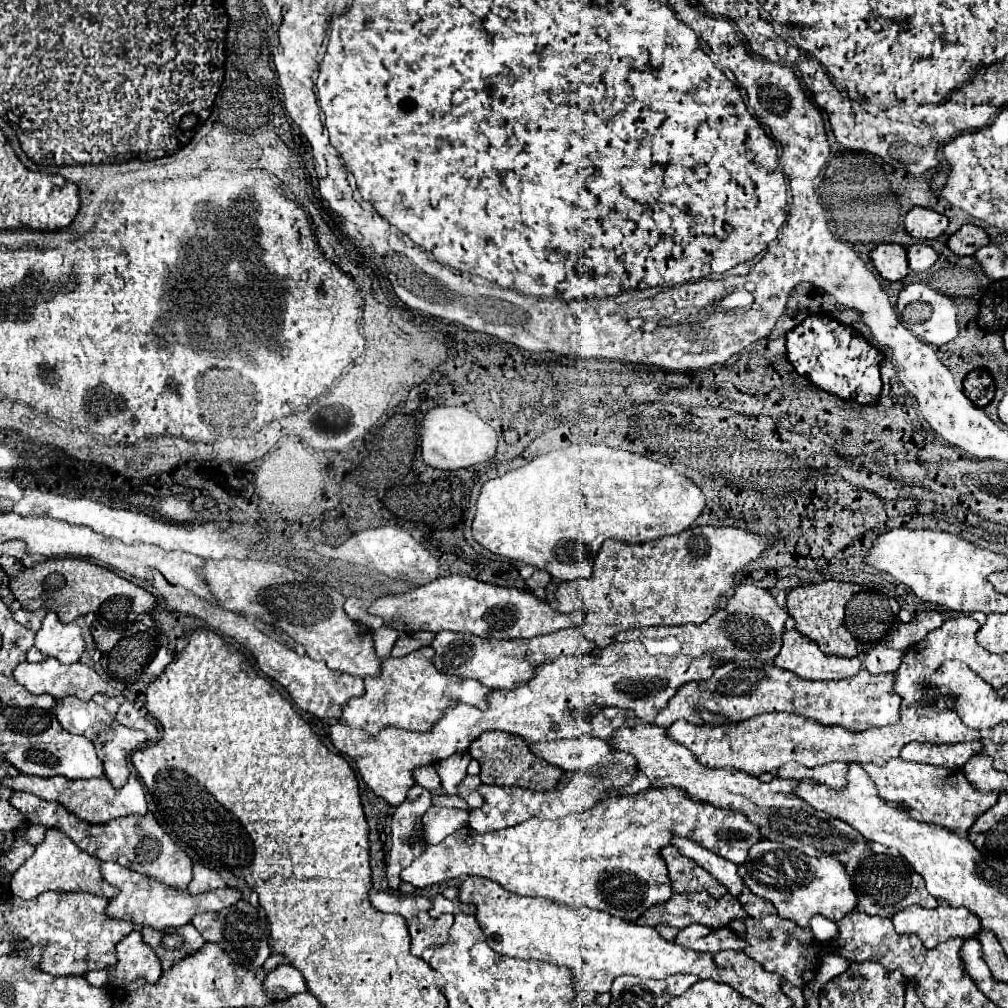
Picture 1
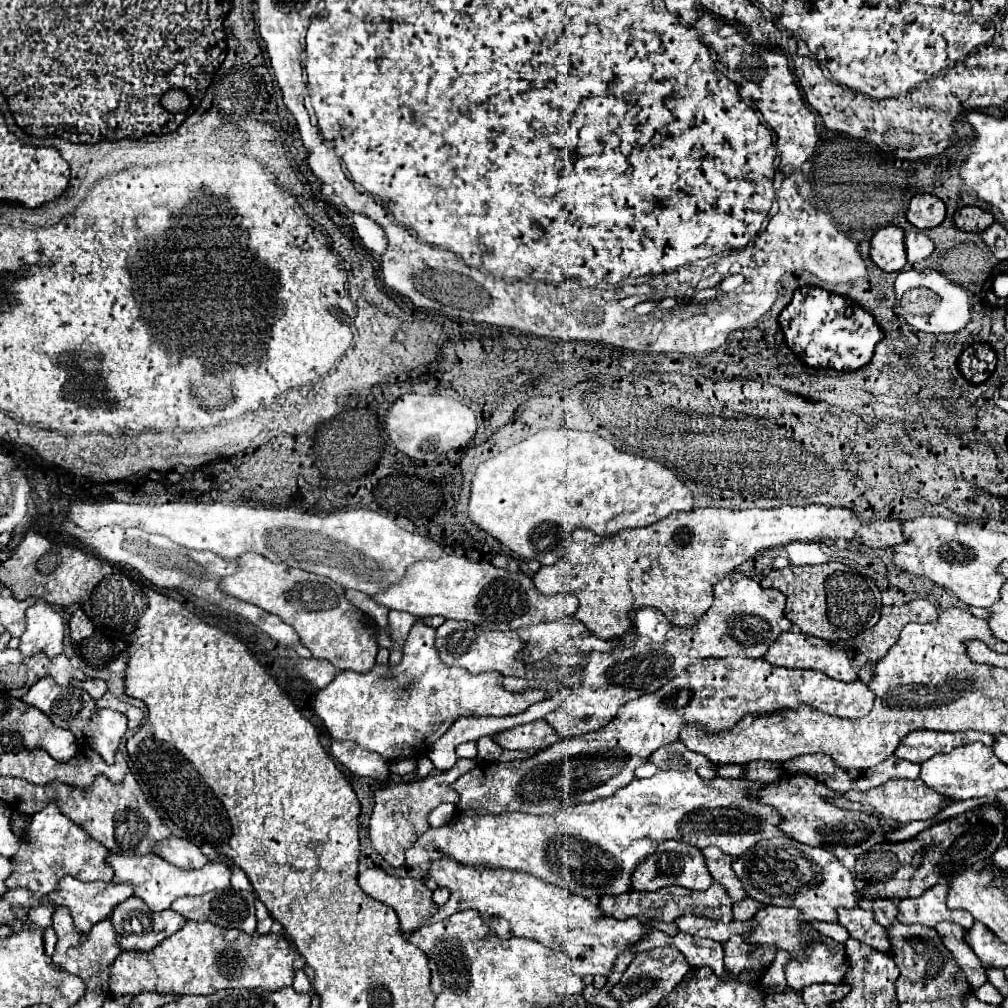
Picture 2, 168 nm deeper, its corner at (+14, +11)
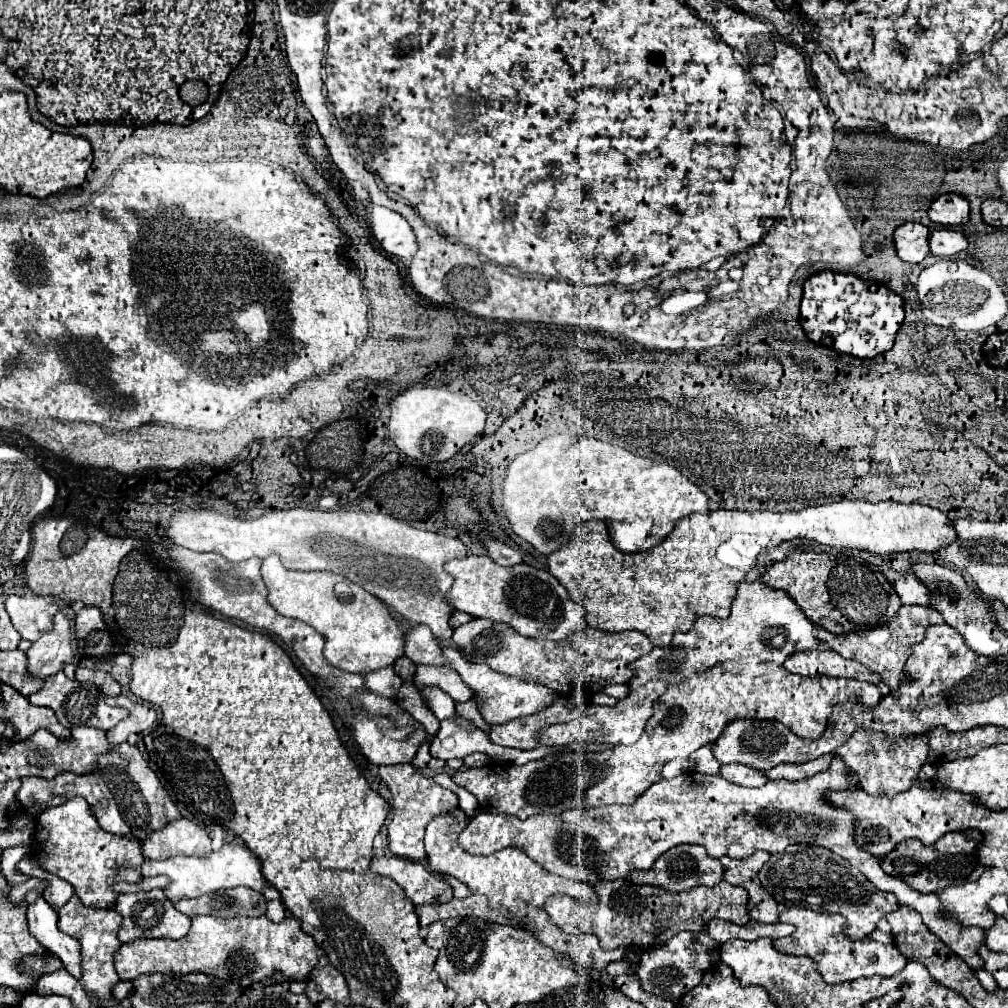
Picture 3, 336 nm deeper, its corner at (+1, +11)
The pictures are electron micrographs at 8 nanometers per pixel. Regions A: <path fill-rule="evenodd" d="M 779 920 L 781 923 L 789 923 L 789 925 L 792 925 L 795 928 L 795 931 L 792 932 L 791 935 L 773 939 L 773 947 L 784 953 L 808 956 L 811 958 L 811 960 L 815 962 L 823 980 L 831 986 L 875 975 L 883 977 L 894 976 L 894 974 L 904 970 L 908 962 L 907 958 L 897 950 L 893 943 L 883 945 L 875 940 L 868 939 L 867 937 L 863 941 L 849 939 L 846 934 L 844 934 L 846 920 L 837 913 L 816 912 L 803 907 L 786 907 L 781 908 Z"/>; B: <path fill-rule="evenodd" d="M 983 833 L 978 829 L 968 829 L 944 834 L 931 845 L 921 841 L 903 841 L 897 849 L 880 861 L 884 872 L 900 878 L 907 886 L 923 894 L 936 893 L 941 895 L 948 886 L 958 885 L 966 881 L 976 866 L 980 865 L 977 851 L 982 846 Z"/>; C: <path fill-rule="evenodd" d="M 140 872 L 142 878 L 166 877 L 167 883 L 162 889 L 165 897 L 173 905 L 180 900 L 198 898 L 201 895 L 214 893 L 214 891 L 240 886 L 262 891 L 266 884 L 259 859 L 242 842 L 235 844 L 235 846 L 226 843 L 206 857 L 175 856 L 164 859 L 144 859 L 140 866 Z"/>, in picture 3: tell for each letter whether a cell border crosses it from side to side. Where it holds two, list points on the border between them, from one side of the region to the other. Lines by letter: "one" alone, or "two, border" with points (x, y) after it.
A: one
B: one
C: one

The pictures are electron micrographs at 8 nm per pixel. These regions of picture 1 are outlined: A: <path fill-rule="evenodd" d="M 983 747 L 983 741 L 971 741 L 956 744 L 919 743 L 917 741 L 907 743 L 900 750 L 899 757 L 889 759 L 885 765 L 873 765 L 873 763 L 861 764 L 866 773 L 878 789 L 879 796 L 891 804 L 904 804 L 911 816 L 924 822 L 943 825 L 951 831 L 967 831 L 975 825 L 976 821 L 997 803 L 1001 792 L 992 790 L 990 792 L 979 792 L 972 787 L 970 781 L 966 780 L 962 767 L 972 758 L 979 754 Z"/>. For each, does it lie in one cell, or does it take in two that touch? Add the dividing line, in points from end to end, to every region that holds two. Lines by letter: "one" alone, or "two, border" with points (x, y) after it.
A: two, border (899, 757), (908, 761), (961, 769)

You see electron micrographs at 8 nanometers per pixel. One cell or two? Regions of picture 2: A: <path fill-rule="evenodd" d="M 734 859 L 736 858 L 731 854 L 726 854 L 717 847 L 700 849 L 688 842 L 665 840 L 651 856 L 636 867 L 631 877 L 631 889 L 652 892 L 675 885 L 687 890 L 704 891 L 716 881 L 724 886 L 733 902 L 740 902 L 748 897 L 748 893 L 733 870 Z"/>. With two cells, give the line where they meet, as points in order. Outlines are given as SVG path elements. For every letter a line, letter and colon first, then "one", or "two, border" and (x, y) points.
A: two, border (701, 849), (704, 863), (713, 880)

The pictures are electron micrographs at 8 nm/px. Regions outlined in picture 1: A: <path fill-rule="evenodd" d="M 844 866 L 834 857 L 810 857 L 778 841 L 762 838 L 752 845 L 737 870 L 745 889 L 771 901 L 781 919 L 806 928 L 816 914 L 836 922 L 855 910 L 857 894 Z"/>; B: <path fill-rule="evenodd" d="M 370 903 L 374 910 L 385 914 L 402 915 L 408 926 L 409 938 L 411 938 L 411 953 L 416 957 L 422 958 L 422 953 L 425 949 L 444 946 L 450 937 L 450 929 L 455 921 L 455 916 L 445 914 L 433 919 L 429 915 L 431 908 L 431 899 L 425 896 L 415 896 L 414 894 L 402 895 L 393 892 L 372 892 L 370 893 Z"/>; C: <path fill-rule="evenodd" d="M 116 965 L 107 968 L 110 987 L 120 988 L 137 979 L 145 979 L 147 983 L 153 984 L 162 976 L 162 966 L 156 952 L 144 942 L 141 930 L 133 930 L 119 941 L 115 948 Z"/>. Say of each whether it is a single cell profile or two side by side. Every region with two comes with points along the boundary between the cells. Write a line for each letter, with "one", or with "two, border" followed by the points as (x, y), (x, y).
A: one
B: one
C: one

